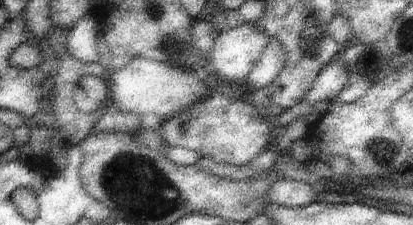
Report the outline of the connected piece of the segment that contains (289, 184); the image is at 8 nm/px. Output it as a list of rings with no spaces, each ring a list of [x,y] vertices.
[[[277,180],[277,184],[273,184],[271,190],[269,190],[269,196],[273,202],[276,202],[279,206],[293,208],[303,208],[317,202],[317,195],[313,186],[303,180]]]

